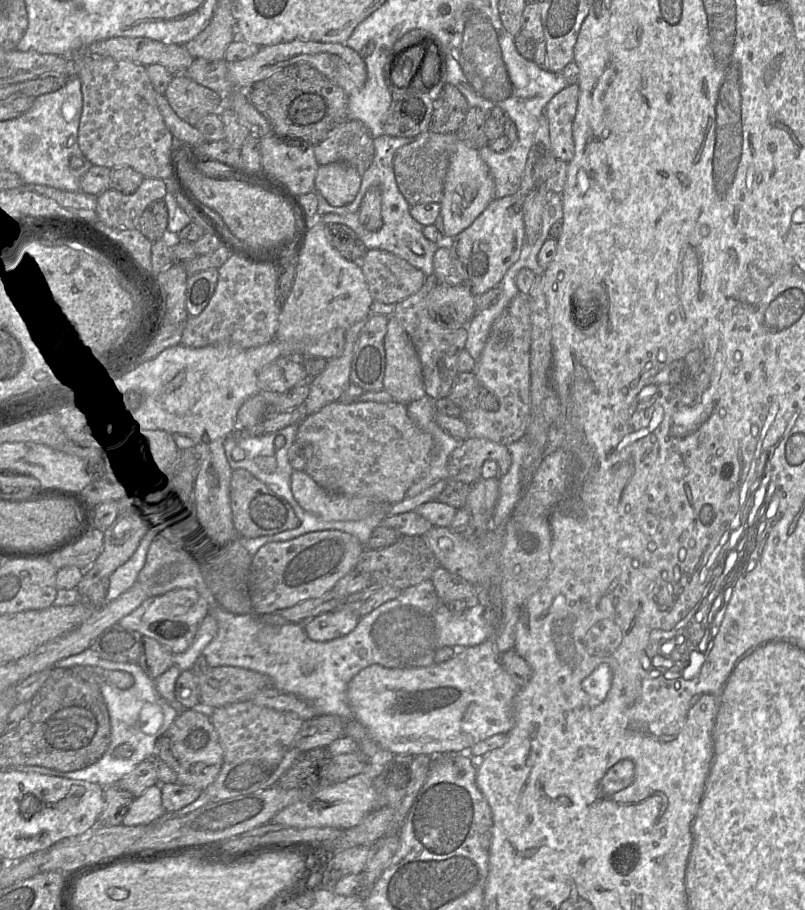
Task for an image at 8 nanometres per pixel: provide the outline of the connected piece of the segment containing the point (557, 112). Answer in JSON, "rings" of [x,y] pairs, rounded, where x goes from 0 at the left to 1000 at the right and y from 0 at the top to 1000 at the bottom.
{"rings":[[[707,93],[689,103],[677,119],[687,169],[693,176],[704,179],[714,168],[712,133],[718,116],[718,108],[718,93]]]}

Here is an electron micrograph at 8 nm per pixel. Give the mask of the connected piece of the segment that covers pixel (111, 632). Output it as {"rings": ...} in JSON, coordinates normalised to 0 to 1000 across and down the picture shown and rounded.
{"rings":[[[144,685],[118,701],[111,712],[127,724],[169,730],[175,719],[175,700],[174,696]]]}

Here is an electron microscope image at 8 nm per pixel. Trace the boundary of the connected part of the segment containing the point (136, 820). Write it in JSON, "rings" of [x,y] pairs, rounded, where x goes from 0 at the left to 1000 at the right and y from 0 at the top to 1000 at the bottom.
{"rings":[[[198,862],[186,864],[176,874],[166,877],[152,907],[170,908],[195,902],[205,892]]]}

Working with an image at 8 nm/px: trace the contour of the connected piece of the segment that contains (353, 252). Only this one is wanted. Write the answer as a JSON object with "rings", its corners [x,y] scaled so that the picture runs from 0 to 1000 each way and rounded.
{"rings":[[[426,246],[404,247],[404,257],[411,270],[430,286],[446,288],[456,274],[445,258]]]}

